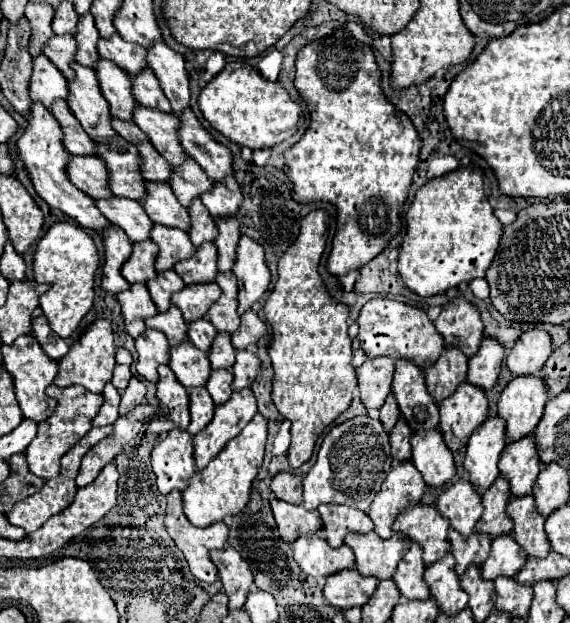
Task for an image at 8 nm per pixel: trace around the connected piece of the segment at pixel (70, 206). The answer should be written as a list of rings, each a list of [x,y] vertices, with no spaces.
[[[32,102],[28,124],[22,132],[22,136],[16,142],[16,152],[24,162],[24,170],[28,172],[28,178],[36,190],[36,194],[56,210],[62,210],[66,216],[76,220],[82,228],[102,232],[110,222],[102,216],[102,212],[94,206],[94,200],[80,192],[74,184],[70,184],[66,174],[66,162],[70,160],[70,154],[62,146],[62,130],[58,122],[54,120],[52,112],[48,108],[42,108],[42,104]]]

